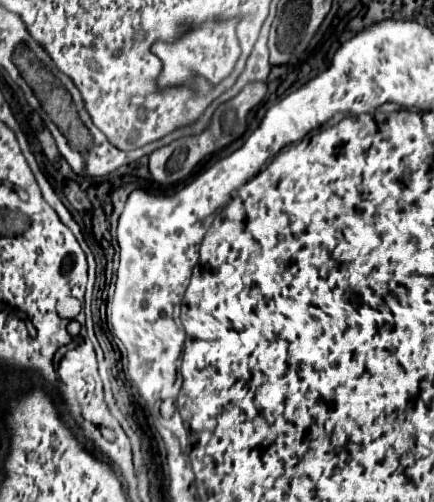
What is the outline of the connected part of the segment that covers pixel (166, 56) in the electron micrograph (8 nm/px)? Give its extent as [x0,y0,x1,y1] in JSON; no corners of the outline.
[152,19,242,91]

